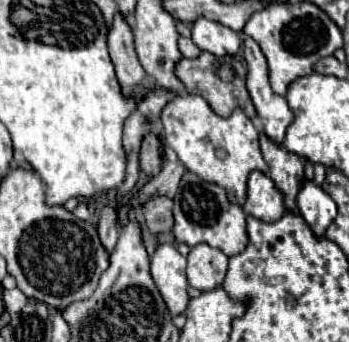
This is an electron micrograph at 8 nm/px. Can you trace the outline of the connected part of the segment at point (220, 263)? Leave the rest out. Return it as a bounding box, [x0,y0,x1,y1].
[186,244,228,292]

